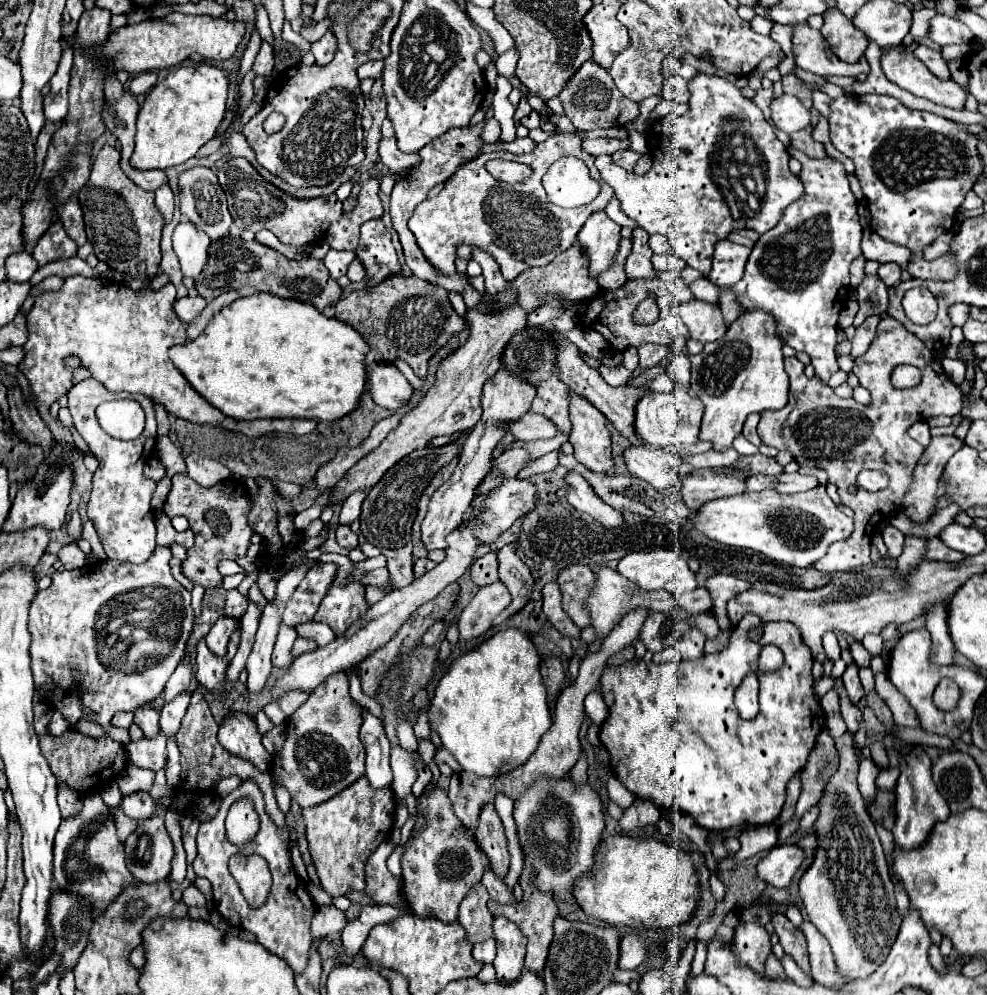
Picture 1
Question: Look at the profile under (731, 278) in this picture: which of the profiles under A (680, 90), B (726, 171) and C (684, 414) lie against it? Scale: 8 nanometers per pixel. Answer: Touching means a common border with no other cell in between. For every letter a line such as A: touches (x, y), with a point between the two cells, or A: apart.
A: apart
B: touches (720, 241)
C: apart

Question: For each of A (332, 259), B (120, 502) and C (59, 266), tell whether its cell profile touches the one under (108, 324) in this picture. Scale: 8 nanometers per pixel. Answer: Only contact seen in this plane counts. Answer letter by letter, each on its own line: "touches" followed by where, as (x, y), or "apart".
A: apart
B: touches (104, 386)
C: touches (82, 275)

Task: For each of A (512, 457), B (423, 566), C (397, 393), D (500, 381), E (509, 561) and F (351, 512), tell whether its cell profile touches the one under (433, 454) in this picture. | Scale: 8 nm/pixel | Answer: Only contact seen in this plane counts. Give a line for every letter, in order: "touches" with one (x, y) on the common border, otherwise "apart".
A: apart
B: touches (412, 570)
C: apart
D: touches (461, 446)
E: apart
F: touches (361, 505)

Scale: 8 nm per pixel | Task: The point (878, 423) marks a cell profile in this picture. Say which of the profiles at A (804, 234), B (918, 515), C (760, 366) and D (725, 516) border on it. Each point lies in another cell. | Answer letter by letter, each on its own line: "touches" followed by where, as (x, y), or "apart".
A: touches (820, 379)
B: touches (912, 478)
C: touches (787, 375)
D: touches (837, 541)

